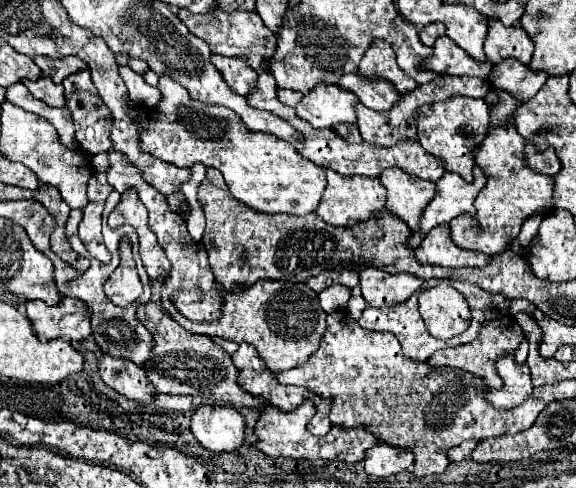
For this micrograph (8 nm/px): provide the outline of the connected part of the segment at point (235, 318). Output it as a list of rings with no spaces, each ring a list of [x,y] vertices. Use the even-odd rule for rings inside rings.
[[[259,280],[251,288],[239,294],[225,294],[225,306],[221,322],[191,322],[183,318],[175,306],[169,312],[177,324],[193,334],[203,334],[209,338],[223,338],[233,342],[251,344],[259,358],[271,372],[291,370],[303,364],[319,346],[325,332],[325,312],[319,304],[317,294],[303,282],[273,282]]]

